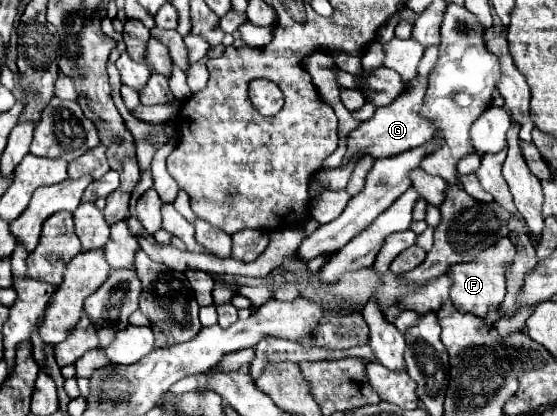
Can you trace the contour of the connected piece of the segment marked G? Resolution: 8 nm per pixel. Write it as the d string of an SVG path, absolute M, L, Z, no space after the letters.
M415 77L415 79L411 79L407 83L407 91L403 91L391 105L377 107L375 115L369 121L361 123L361 127L357 127L349 135L347 153L345 153L343 165L353 155L365 155L365 153L369 153L371 157L379 159L379 157L391 157L391 155L397 155L397 153L403 153L403 151L409 151L413 147L419 147L419 145L427 143L433 137L433 133L435 133L435 123L427 121L425 117L421 117L417 113L417 109L423 103L425 89L427 89L427 79Z

